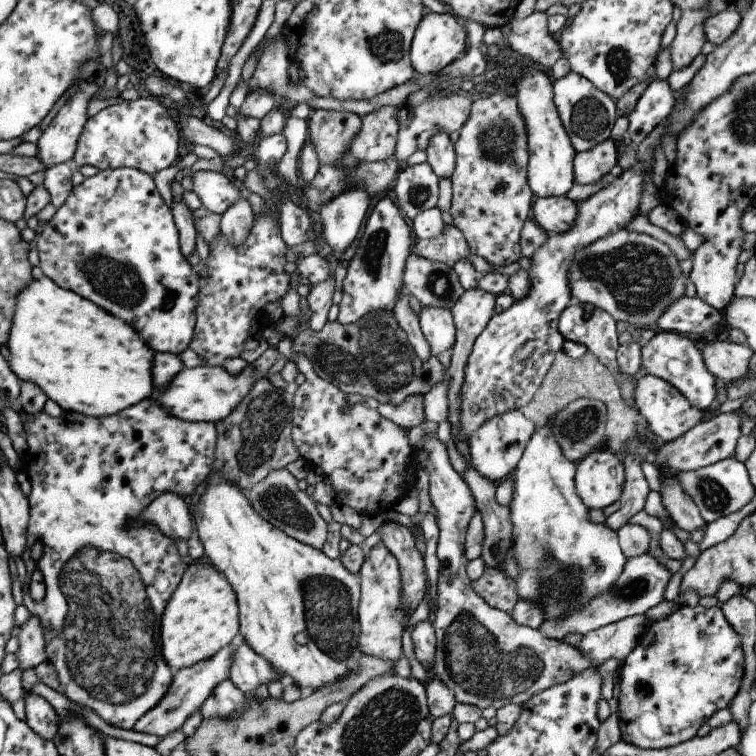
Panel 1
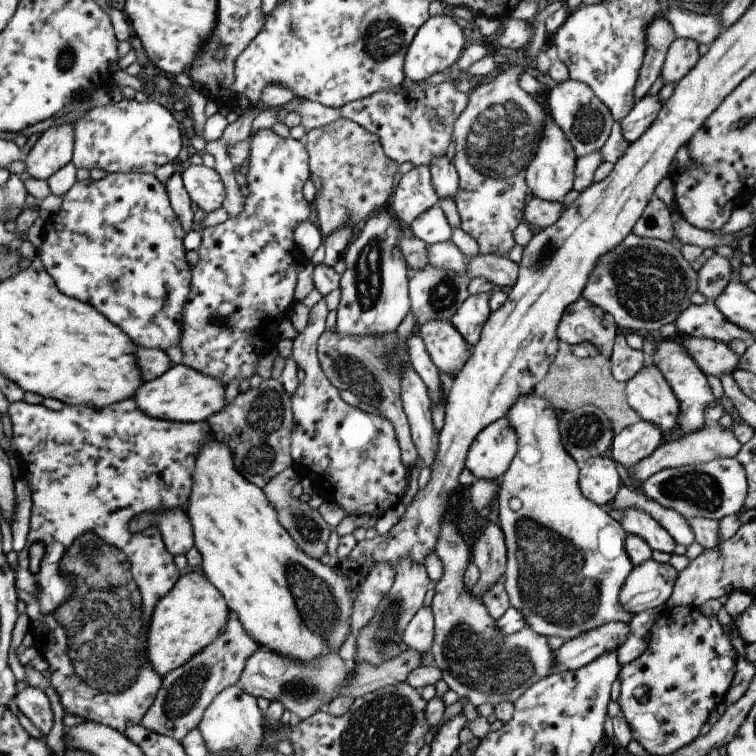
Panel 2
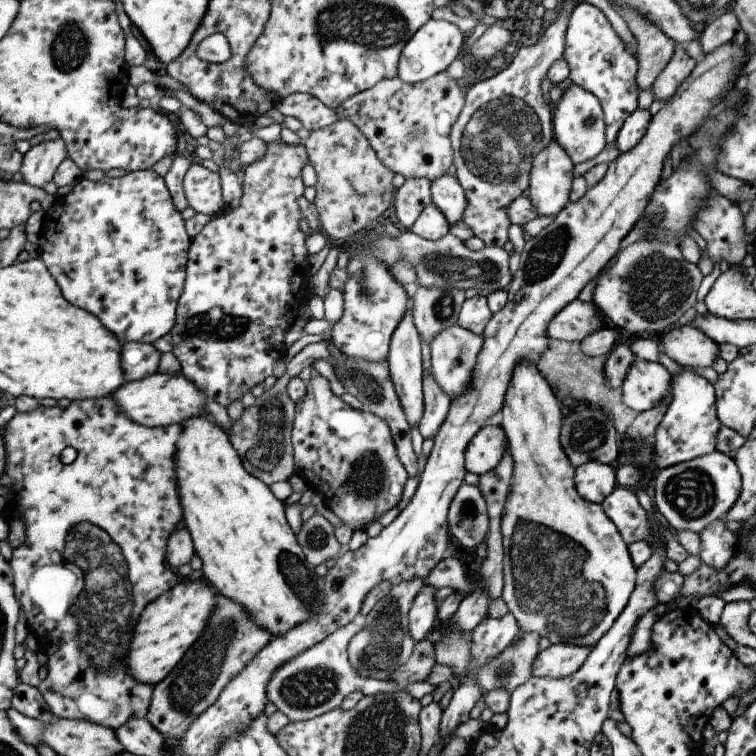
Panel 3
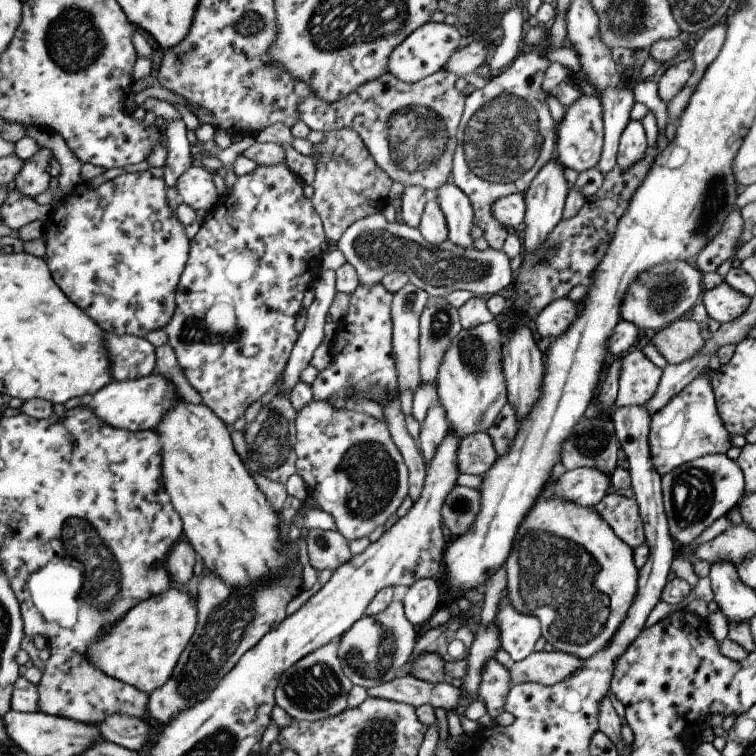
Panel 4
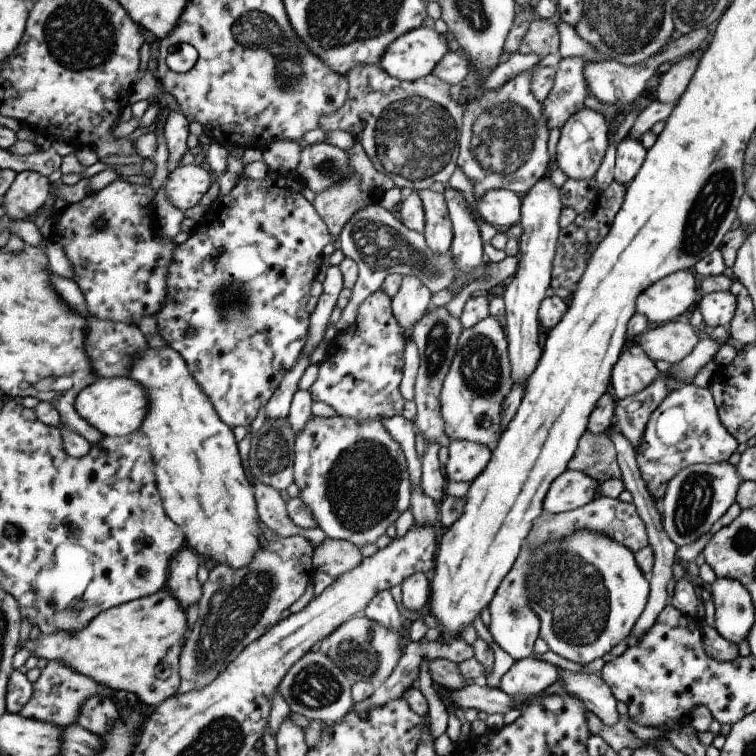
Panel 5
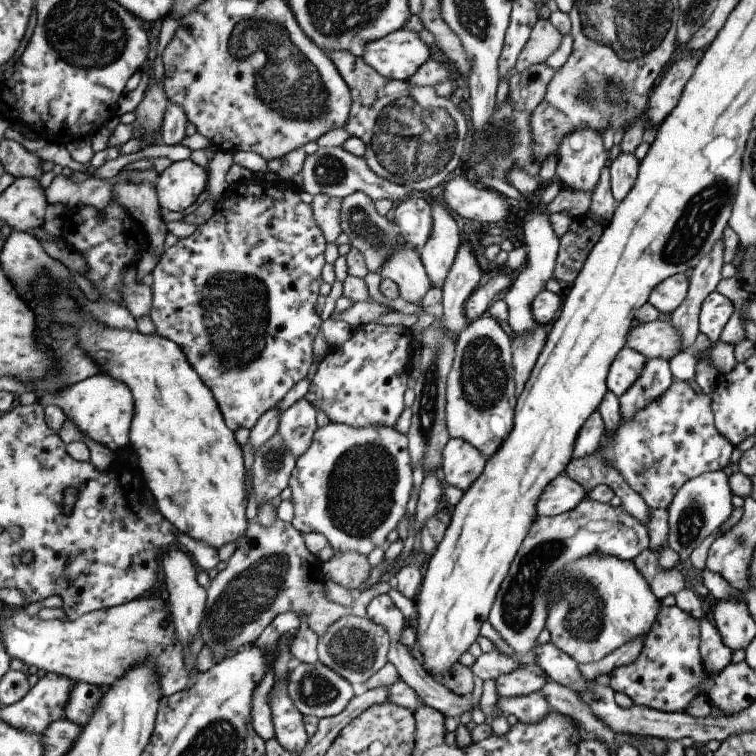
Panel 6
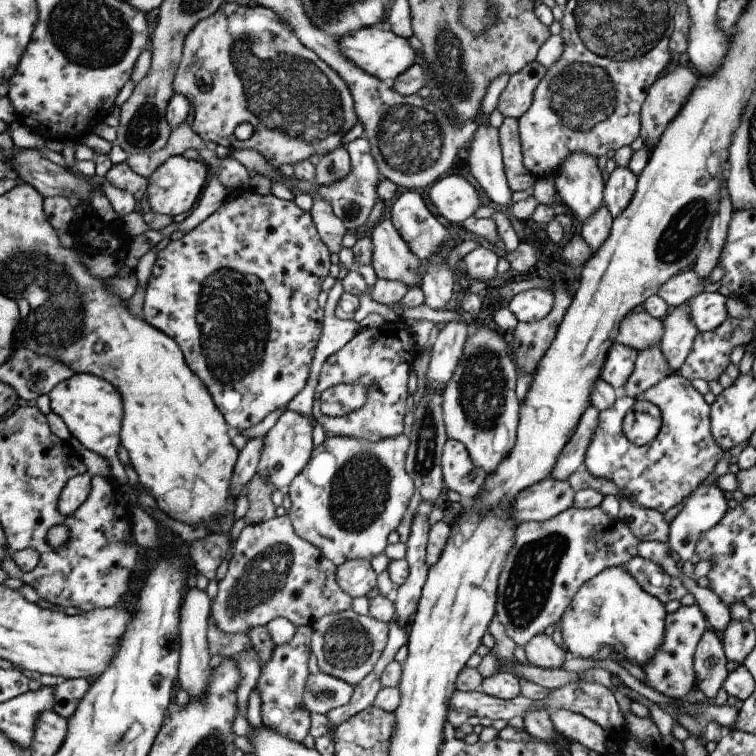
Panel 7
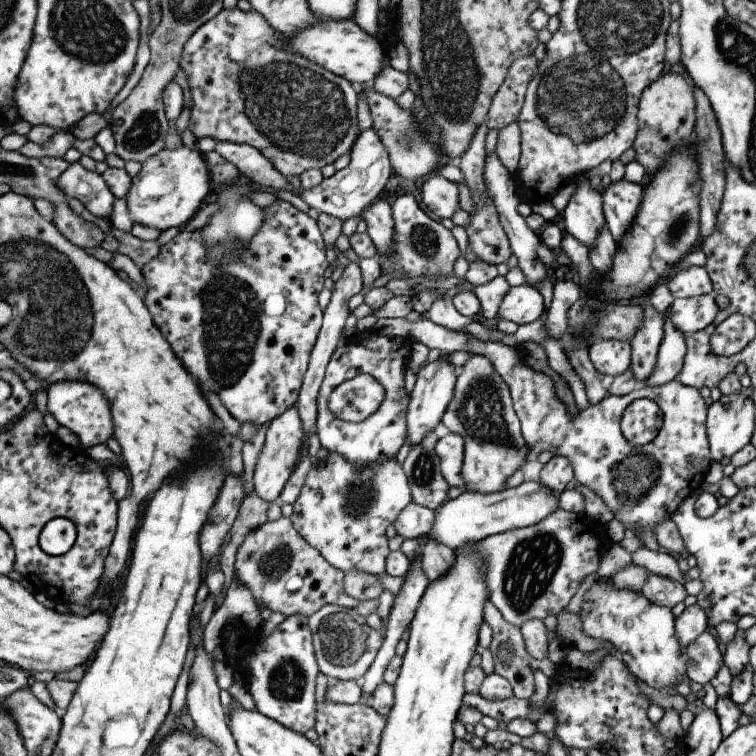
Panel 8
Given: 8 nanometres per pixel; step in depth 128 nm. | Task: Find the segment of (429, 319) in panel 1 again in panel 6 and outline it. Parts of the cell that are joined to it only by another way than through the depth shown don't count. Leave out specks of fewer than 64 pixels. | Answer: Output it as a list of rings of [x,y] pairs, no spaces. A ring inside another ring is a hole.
[[[484,315],[471,321],[456,338],[452,365],[446,376],[444,423],[448,436],[461,439],[468,445],[474,446],[487,459],[497,450],[512,427],[512,416],[517,397],[514,396],[510,342],[511,336],[508,334],[508,330],[491,316]]]

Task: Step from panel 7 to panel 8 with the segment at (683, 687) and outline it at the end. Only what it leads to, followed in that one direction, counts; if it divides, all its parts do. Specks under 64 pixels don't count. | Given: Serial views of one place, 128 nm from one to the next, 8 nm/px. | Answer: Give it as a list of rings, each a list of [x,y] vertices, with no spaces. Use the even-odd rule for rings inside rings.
[[[699,605],[685,607],[677,617],[674,617],[675,636],[679,650],[683,652],[696,636],[705,631],[707,625],[705,612],[699,608]]]

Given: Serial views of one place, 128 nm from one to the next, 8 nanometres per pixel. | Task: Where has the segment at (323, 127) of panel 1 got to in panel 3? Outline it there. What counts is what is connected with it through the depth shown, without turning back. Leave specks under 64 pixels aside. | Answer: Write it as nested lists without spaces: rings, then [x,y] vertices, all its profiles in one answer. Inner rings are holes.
[[[337,120],[331,126],[312,131],[301,144],[305,148],[308,163],[317,175],[317,183],[314,185],[315,198],[312,204],[321,222],[322,233],[330,243],[339,245],[359,230],[376,226],[376,218],[391,204],[394,174],[379,162],[365,136],[349,120]]]

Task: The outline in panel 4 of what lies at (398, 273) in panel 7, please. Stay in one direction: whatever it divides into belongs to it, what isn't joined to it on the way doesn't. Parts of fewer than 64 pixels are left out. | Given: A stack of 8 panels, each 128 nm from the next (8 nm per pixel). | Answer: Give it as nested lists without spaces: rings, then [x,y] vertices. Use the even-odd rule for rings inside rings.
[[[406,283],[400,290],[392,294],[390,316],[392,324],[391,347],[393,348],[393,362],[397,370],[398,393],[403,390],[415,393],[419,387],[419,354],[418,354],[418,326],[419,316],[427,304],[428,295],[413,284]]]

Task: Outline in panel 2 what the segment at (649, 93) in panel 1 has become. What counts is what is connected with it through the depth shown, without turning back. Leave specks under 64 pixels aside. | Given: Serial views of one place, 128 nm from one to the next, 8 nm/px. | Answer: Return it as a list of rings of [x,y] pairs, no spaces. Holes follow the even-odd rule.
[[[645,95],[638,102],[634,102],[629,114],[620,121],[621,135],[627,143],[633,143],[655,120],[662,104],[657,95]]]

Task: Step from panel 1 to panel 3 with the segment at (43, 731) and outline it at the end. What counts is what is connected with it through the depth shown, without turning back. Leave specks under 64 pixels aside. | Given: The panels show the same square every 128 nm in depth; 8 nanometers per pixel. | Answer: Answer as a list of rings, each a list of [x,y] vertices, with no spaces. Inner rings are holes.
[[[20,681],[13,690],[10,707],[17,710],[20,714],[23,714],[26,718],[39,720],[39,722],[43,722],[43,724],[54,722],[57,719],[49,711],[37,687],[22,684]]]

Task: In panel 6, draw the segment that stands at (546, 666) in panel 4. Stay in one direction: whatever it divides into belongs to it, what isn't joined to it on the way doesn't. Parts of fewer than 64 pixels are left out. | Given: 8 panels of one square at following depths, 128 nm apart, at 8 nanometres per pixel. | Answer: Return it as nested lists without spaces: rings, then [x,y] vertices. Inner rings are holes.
[[[524,664],[515,667],[511,672],[507,674],[500,674],[495,679],[495,690],[498,697],[518,697],[521,695],[528,695],[539,691],[540,688],[546,683],[544,672],[534,664]]]

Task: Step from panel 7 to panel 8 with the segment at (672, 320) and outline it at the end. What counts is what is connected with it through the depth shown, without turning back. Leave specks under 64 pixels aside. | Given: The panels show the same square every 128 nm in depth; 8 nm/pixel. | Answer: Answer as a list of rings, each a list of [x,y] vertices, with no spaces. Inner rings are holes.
[[[664,315],[662,337],[656,354],[656,367],[641,386],[659,386],[675,379],[686,353],[685,335]]]

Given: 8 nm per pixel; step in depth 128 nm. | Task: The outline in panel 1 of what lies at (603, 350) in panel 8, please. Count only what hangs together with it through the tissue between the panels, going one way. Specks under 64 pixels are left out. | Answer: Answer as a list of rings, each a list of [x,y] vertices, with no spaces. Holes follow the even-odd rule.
[[[643,374],[636,378],[633,404],[645,420],[647,428],[655,434],[659,442],[673,441],[693,428],[697,422],[702,421],[703,412],[701,410],[689,406],[689,402],[672,385],[651,374]]]

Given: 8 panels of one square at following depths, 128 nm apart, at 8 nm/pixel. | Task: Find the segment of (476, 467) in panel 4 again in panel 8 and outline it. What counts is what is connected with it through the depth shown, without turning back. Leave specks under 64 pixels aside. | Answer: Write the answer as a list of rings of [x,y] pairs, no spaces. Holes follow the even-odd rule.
[[[448,433],[441,437],[434,446],[435,454],[438,456],[438,466],[442,477],[448,486],[456,486],[462,490],[462,492],[467,492],[463,490],[462,476],[460,473],[461,465],[463,464],[462,458],[464,453],[463,441],[461,437],[456,433]]]

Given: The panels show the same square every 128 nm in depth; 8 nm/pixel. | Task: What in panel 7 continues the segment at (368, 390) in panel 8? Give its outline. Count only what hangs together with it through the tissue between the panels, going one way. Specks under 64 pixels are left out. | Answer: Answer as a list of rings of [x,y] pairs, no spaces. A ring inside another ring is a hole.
[[[341,383],[326,388],[318,398],[319,411],[328,417],[340,417],[359,408],[366,399],[361,385]]]

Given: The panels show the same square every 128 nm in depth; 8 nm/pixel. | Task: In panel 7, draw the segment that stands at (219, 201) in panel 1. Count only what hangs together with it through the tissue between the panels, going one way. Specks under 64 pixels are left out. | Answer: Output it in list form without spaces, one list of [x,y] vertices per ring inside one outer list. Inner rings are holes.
[[[181,155],[169,157],[163,164],[160,164],[147,179],[147,202],[149,211],[175,216],[181,212],[189,212],[194,207],[198,196],[203,192],[205,186],[205,170],[203,162],[188,160]]]

